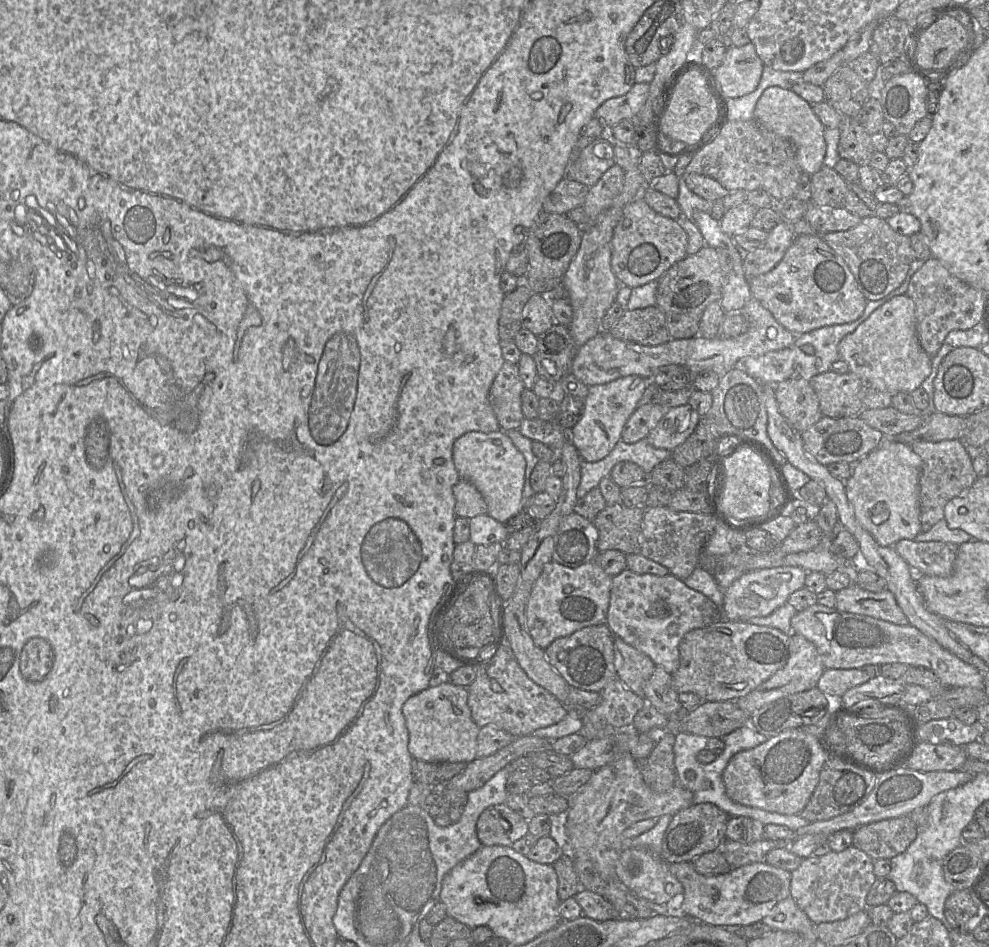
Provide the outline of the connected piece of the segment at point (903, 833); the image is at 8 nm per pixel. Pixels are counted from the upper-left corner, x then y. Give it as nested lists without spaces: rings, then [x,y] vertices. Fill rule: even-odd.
[[[908,816],[884,819],[862,825],[853,831],[852,845],[864,851],[873,860],[888,859],[903,853],[918,835],[918,827]]]

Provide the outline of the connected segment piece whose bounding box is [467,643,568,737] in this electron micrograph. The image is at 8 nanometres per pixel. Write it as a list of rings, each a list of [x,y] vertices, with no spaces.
[[[507,643],[498,649],[491,661],[476,667],[475,680],[467,691],[472,719],[480,728],[497,727],[514,737],[528,736],[535,730],[554,725],[568,712],[555,696],[527,676]]]

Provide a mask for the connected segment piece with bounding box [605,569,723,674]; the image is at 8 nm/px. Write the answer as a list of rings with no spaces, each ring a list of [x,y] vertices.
[[[625,569],[622,572],[620,572],[618,575],[615,575],[612,577],[612,585],[610,590],[610,603],[607,611],[606,621],[605,624],[609,627],[609,629],[614,634],[614,637],[621,638],[624,642],[631,645],[641,653],[648,656],[655,666],[662,667],[667,673],[673,674],[679,667],[679,644],[683,637],[690,632],[691,630],[703,628],[706,626],[711,625],[712,623],[716,622],[719,618],[719,612],[715,604],[704,594],[701,592],[698,592],[696,590],[693,590],[689,588],[683,580],[668,574],[667,576],[656,576],[653,574],[637,574],[635,572],[632,572],[629,569]]]

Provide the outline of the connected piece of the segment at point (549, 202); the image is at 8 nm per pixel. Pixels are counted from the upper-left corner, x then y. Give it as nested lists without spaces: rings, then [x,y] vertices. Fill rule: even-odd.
[[[567,178],[562,179],[546,197],[542,211],[567,214],[570,210],[584,205],[589,187]]]

